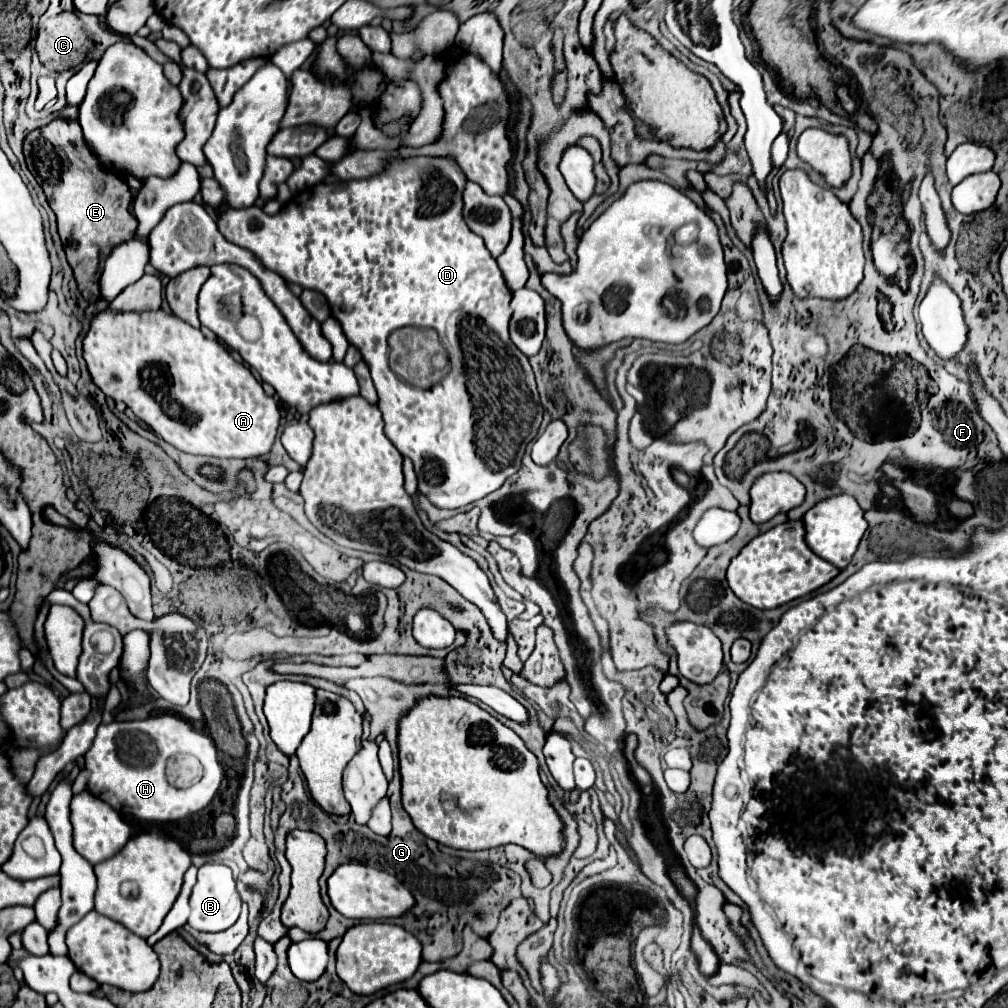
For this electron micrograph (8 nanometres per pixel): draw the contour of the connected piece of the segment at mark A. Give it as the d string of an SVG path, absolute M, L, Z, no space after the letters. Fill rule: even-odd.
M104 310L102 314L98 314L94 320L92 320L92 326L84 338L84 358L86 358L86 364L88 364L88 370L90 370L90 376L94 380L94 384L110 398L114 398L116 402L126 402L126 406L134 412L134 416L152 426L152 430L162 436L168 444L176 446L178 450L182 452L188 452L188 454L206 454L206 456L218 456L218 458L254 458L254 456L264 456L270 452L272 448L272 442L276 438L276 430L280 426L280 412L278 412L278 404L274 398L266 396L260 382L254 378L254 374L238 364L226 350L224 346L220 346L216 340L208 340L198 328L190 326L188 322L180 320L178 316L172 316L172 314L166 314L166 312L144 312L140 316L136 314L122 314L122 312L110 312L110 310Z

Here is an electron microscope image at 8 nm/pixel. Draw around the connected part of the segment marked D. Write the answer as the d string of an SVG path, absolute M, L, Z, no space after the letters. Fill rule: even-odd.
M410 156L410 158L388 160L388 164L382 172L378 172L366 180L348 180L348 182L310 186L310 188L298 192L296 200L290 200L288 206L284 206L284 210L276 216L268 216L260 208L252 206L252 208L244 208L244 210L222 208L218 212L218 218L216 218L218 230L228 242L252 250L262 260L262 264L266 268L270 268L272 272L278 272L288 282L298 284L300 288L312 288L312 290L322 292L326 296L326 300L332 308L332 316L340 322L348 342L360 350L364 362L368 364L368 368L372 372L372 380L374 380L374 386L378 392L378 408L380 408L382 418L384 418L384 434L398 448L398 452L402 456L406 456L414 462L414 470L418 476L418 492L422 492L436 508L444 508L444 510L456 510L456 508L468 506L468 504L488 496L490 492L498 490L506 478L510 478L514 472L518 472L520 460L524 454L524 444L528 444L528 440L536 436L536 430L538 430L540 420L542 420L542 404L538 398L538 390L536 390L536 382L534 382L534 374L532 374L532 368L528 364L528 358L510 342L510 336L508 336L508 320L512 316L512 310L510 310L512 294L510 294L510 290L502 278L502 272L500 272L496 260L486 250L482 238L478 234L472 234L470 228L466 226L464 218L462 218L464 186L466 186L466 176L452 156ZM402 326L434 328L438 332L438 336L442 336L442 342L448 350L450 372L440 382L440 386L434 386L428 390L414 388L414 386L406 384L404 380L400 380L390 370L386 336L394 328L402 328Z

